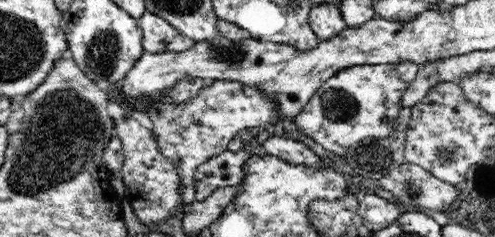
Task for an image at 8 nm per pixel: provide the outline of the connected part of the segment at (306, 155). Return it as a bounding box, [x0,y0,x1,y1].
[261,136,327,167]

